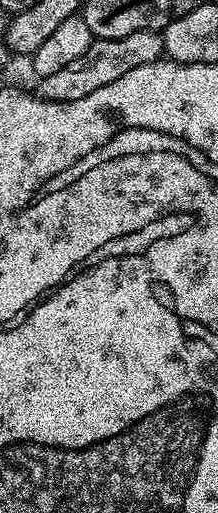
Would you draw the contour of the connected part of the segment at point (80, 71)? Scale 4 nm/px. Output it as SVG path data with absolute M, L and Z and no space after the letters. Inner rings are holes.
M156 31L128 33L128 37L115 39L95 39L90 44L88 53L71 61L68 69L59 69L56 73L48 73L37 80L36 94L40 99L67 103L80 101L80 97L88 97L88 93L96 93L96 89L104 89L104 85L112 85L128 73L128 69L140 69L140 65L152 65L163 58L162 36Z

